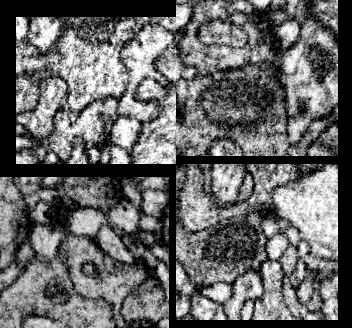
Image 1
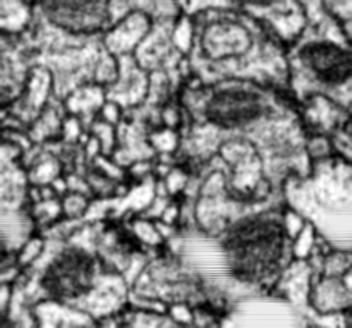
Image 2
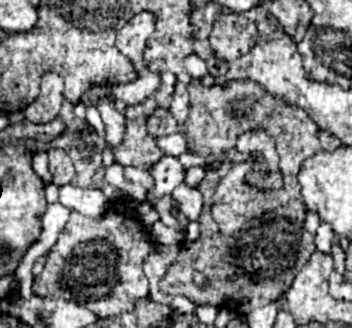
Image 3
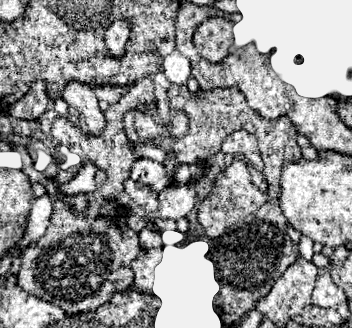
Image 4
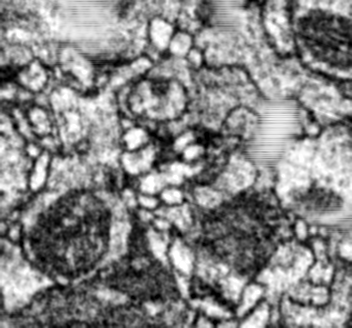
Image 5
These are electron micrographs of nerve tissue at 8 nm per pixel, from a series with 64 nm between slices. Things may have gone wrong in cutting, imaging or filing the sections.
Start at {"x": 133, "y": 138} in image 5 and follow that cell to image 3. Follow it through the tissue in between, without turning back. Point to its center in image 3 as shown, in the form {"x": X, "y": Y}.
{"x": 169, "y": 172}

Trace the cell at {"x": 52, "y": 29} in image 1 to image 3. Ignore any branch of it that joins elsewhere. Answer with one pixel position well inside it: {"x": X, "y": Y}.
{"x": 15, "y": 13}

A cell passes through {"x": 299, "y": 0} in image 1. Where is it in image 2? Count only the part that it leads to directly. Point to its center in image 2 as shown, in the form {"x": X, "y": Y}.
{"x": 282, "y": 12}

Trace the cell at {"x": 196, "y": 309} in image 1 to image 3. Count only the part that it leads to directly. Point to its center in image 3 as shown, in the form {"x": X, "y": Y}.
{"x": 261, "y": 322}

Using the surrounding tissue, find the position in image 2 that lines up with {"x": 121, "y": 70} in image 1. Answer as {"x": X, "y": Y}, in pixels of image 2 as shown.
{"x": 108, "y": 61}

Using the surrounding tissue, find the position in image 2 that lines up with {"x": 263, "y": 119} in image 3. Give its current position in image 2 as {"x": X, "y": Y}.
{"x": 248, "y": 123}

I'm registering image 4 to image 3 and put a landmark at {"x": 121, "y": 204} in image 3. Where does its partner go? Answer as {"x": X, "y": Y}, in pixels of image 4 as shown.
{"x": 108, "y": 209}

